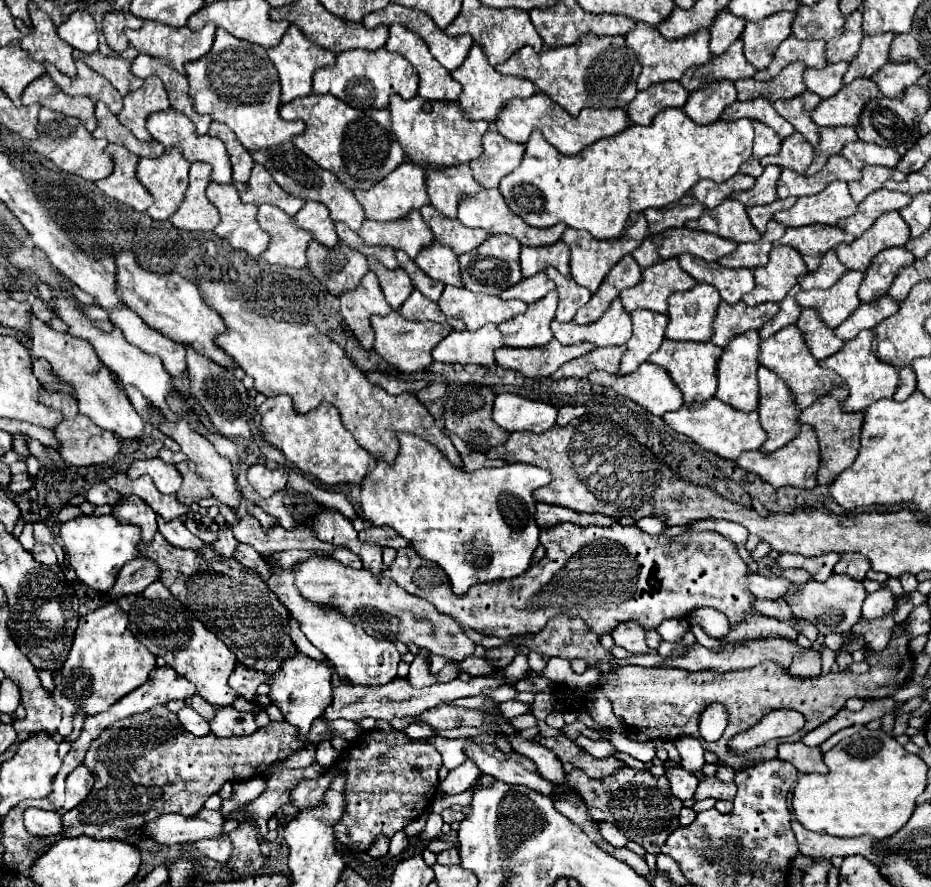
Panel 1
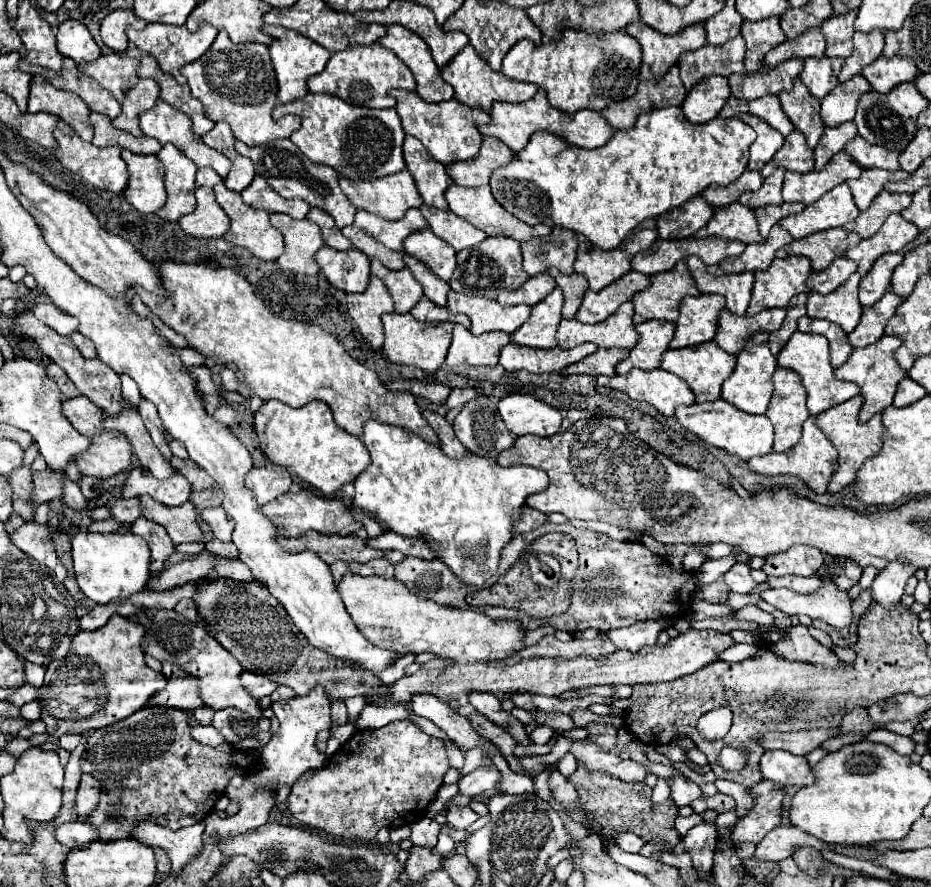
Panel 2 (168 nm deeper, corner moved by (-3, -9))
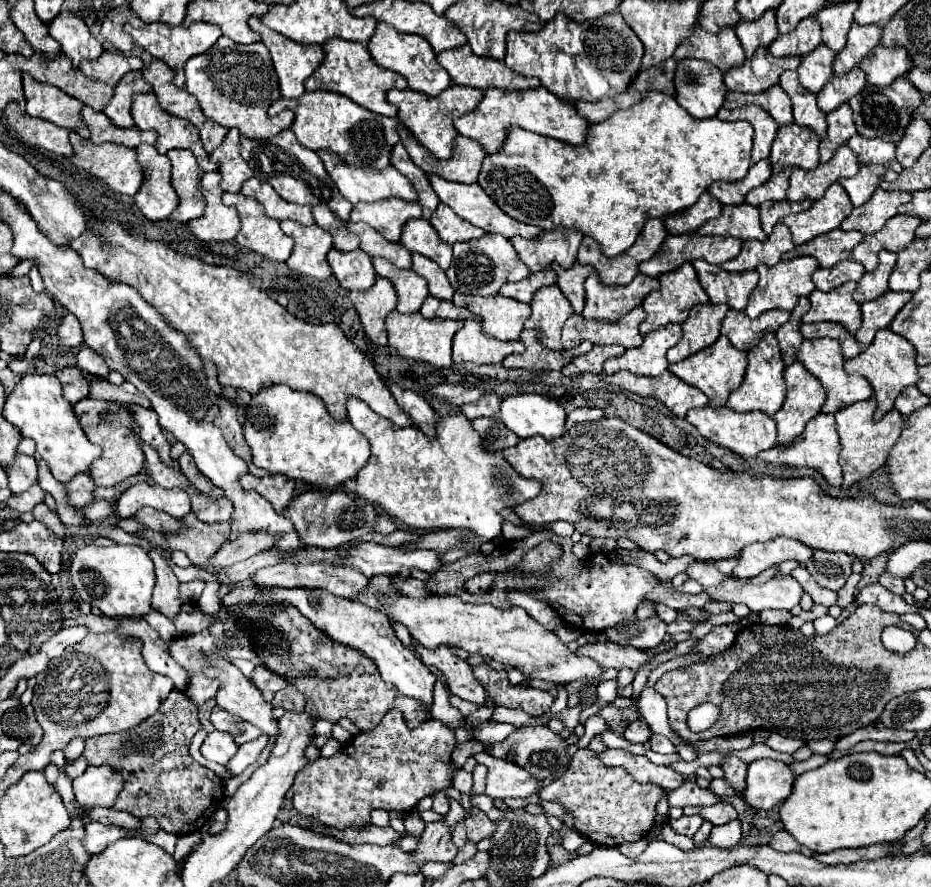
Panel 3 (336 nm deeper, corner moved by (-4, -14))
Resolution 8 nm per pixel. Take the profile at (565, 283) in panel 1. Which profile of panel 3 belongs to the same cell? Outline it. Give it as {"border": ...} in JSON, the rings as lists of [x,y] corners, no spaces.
{"border":[[[552,262],[552,268],[558,274],[558,282],[556,282],[558,288],[568,298],[574,312],[582,314],[582,308],[584,308],[584,280],[592,274],[594,268],[590,264],[580,264],[580,262],[574,262],[574,266],[570,266],[570,268],[556,266],[556,262]]]}

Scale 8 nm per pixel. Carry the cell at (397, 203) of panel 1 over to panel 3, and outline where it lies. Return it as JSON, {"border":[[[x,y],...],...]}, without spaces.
{"border":[[[318,150],[316,152],[320,156],[320,160],[326,166],[326,172],[330,174],[330,178],[334,180],[334,184],[338,186],[338,190],[352,202],[378,202],[378,200],[386,200],[392,196],[404,198],[406,202],[414,202],[416,200],[416,190],[414,186],[408,182],[408,178],[404,178],[396,168],[388,166],[384,170],[368,170],[368,168],[354,168],[354,166],[346,166],[346,162],[338,156],[332,154],[328,150]]]}

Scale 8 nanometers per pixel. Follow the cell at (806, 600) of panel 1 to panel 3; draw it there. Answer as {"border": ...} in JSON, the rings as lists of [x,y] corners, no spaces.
{"border":[[[790,574],[772,576],[764,584],[752,584],[750,580],[728,576],[728,582],[720,582],[720,586],[714,588],[704,588],[704,592],[716,602],[744,604],[752,612],[762,612],[766,608],[792,610],[800,602],[802,586]]]}

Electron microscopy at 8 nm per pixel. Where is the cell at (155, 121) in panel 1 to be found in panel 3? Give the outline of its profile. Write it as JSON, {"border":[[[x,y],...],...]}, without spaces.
{"border":[[[154,92],[132,96],[132,118],[136,128],[158,132],[156,150],[160,154],[166,154],[172,148],[188,148],[194,152],[194,156],[198,158],[198,166],[204,172],[216,170],[216,164],[210,162],[206,150],[202,148],[196,126],[192,126],[192,122],[188,120],[182,120],[178,116],[164,112]]]}

